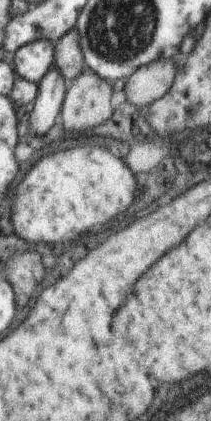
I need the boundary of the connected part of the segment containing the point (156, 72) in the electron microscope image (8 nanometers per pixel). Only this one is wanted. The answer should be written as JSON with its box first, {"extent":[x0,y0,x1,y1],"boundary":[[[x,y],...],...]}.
{"extent":[122,58,176,109],"boundary":[[[172,58],[149,62],[125,79],[122,96],[138,109],[146,109],[169,91],[176,73]]]}

